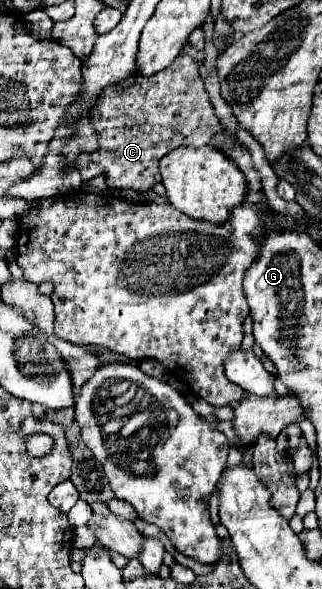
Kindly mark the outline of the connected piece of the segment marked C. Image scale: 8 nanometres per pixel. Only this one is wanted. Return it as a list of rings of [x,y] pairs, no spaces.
[[[184,53],[154,77],[132,73],[126,81],[107,87],[96,101],[90,121],[100,141],[94,153],[78,157],[82,177],[92,179],[102,175],[108,187],[134,191],[150,191],[160,181],[158,163],[166,153],[188,145],[210,145],[214,133],[222,129],[208,101],[198,65]]]

